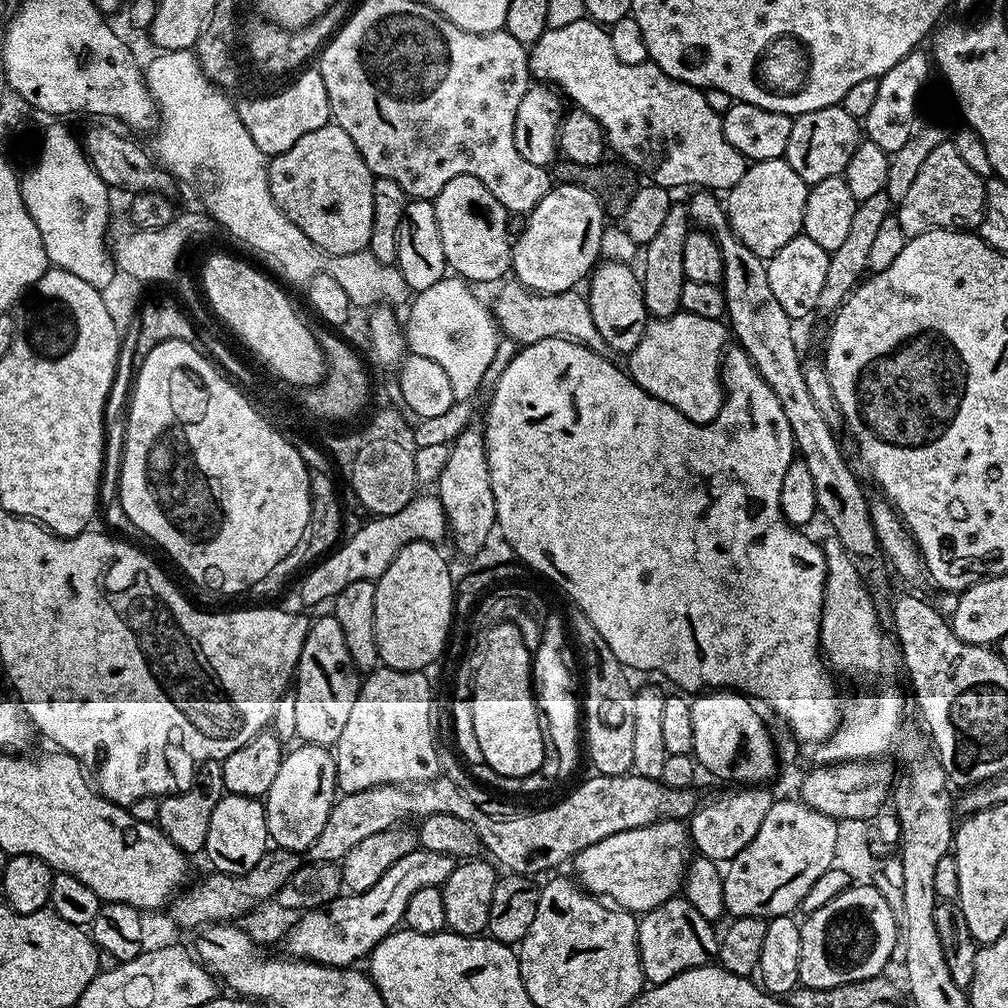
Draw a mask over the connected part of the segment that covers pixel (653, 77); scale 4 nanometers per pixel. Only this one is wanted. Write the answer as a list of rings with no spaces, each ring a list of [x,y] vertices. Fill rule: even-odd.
[[[585,18],[578,22],[570,22],[570,26],[564,26],[562,28],[548,27],[548,29],[540,35],[538,42],[531,45],[528,54],[528,71],[533,81],[543,82],[548,86],[555,86],[569,101],[572,99],[571,103],[575,105],[575,107],[586,110],[586,114],[590,114],[596,120],[599,120],[602,130],[604,131],[607,147],[611,149],[611,151],[613,148],[613,150],[620,155],[617,157],[619,157],[623,163],[639,170],[641,173],[649,172],[649,174],[652,175],[649,176],[651,183],[661,184],[664,188],[669,190],[677,190],[676,188],[682,187],[683,184],[696,184],[692,186],[700,190],[715,190],[717,193],[724,194],[727,193],[728,189],[734,187],[738,182],[738,178],[742,178],[742,174],[746,174],[749,161],[741,152],[734,150],[734,146],[730,146],[730,142],[726,142],[721,113],[710,110],[710,105],[706,103],[704,92],[699,88],[695,88],[693,84],[683,84],[681,80],[671,80],[657,64],[649,62],[639,64],[638,66],[626,66],[622,62],[618,62],[618,57],[616,57],[613,48],[610,46],[608,28],[597,24],[596,21],[591,18]]]

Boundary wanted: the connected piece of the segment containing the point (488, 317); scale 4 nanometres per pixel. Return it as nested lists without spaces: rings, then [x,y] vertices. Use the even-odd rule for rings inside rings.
[[[445,278],[434,282],[434,286],[430,286],[430,290],[415,293],[407,305],[407,308],[409,307],[408,324],[406,320],[403,325],[407,351],[414,355],[430,358],[435,364],[442,366],[456,402],[470,399],[479,390],[480,383],[483,382],[484,375],[487,374],[488,367],[491,366],[492,359],[496,356],[496,347],[499,346],[501,340],[489,305],[487,303],[484,305],[467,287],[471,288],[463,279]]]

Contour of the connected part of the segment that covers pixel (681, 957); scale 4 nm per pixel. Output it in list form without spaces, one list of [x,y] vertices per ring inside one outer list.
[[[683,898],[667,900],[643,913],[638,920],[638,950],[645,981],[652,986],[665,984],[686,970],[713,963],[719,957],[720,942],[718,932],[712,928],[713,921],[702,918]]]

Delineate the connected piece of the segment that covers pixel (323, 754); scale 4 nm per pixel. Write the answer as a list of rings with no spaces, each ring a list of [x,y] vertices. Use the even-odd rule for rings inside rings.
[[[301,743],[299,747],[289,751],[282,766],[278,766],[278,775],[264,800],[264,809],[269,841],[285,852],[304,854],[314,838],[322,834],[322,826],[326,826],[332,805],[338,799],[338,789],[332,752],[322,744]]]

